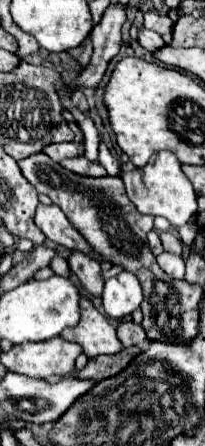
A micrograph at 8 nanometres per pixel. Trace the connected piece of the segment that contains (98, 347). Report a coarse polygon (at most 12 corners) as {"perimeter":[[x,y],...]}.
{"perimeter":[[81,298],[81,322],[61,334],[87,358],[119,354],[115,326]]}

